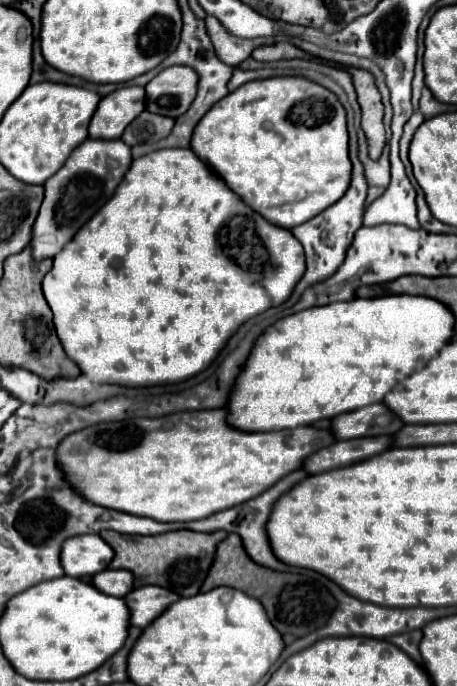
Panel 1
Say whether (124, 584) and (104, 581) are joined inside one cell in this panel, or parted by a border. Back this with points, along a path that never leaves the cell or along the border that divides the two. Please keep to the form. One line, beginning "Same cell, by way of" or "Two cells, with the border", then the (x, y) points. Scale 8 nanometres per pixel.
Same cell, by way of (111, 590)

